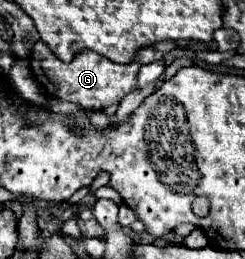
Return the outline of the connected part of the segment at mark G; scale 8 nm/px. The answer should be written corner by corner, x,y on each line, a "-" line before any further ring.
38,41
30,55
30,69
32,69
32,75
36,77
36,81
44,87
44,91
50,97
72,101
90,111
90,109
106,109
110,105
118,105
122,97
126,97
130,91
136,89
136,73
140,69
140,65
152,63
158,59
160,59
160,53
148,49
148,51
136,53
136,57
130,63
118,65
106,57
100,57
98,53
94,53
90,49
82,49
80,53
74,55
74,59
70,63
64,63
48,49
46,43

